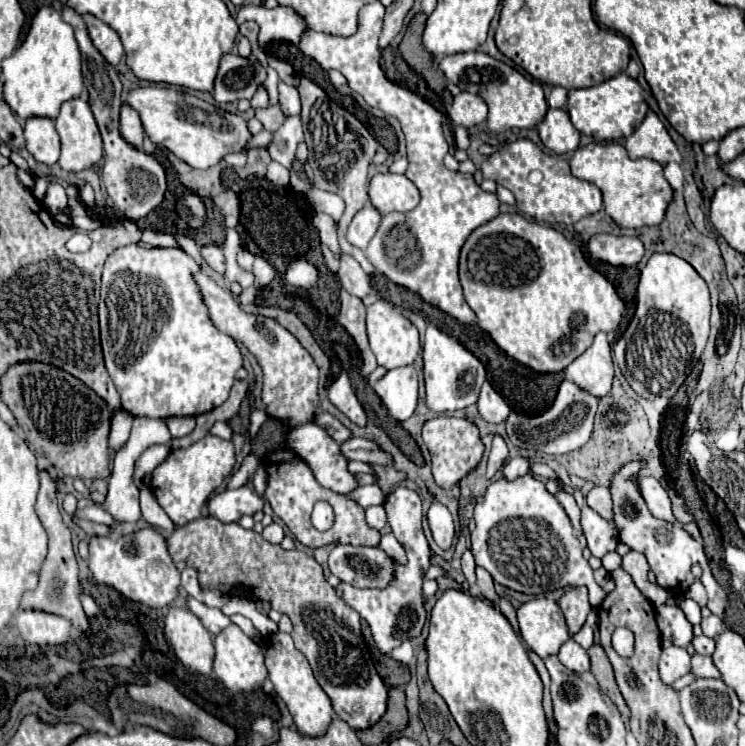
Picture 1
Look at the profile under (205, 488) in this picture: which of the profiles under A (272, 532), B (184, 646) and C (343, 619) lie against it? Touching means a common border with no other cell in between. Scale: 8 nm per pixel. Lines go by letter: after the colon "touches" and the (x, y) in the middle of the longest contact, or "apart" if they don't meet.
A: apart
B: apart
C: touches (192, 521)

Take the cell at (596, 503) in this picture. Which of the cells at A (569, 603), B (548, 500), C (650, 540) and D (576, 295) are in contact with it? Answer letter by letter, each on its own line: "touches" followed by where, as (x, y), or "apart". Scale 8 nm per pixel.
A: apart
B: apart
C: touches (612, 505)
D: apart

